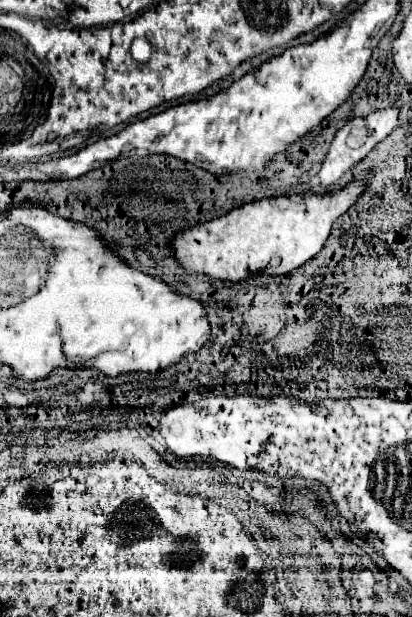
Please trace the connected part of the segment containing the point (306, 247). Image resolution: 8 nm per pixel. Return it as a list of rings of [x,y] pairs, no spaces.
[[[352,179],[348,185],[326,191],[302,191],[264,197],[232,209],[228,215],[196,225],[172,241],[174,257],[190,271],[206,273],[222,281],[242,281],[248,273],[286,275],[312,259],[330,235],[332,223],[354,205],[366,183]]]

